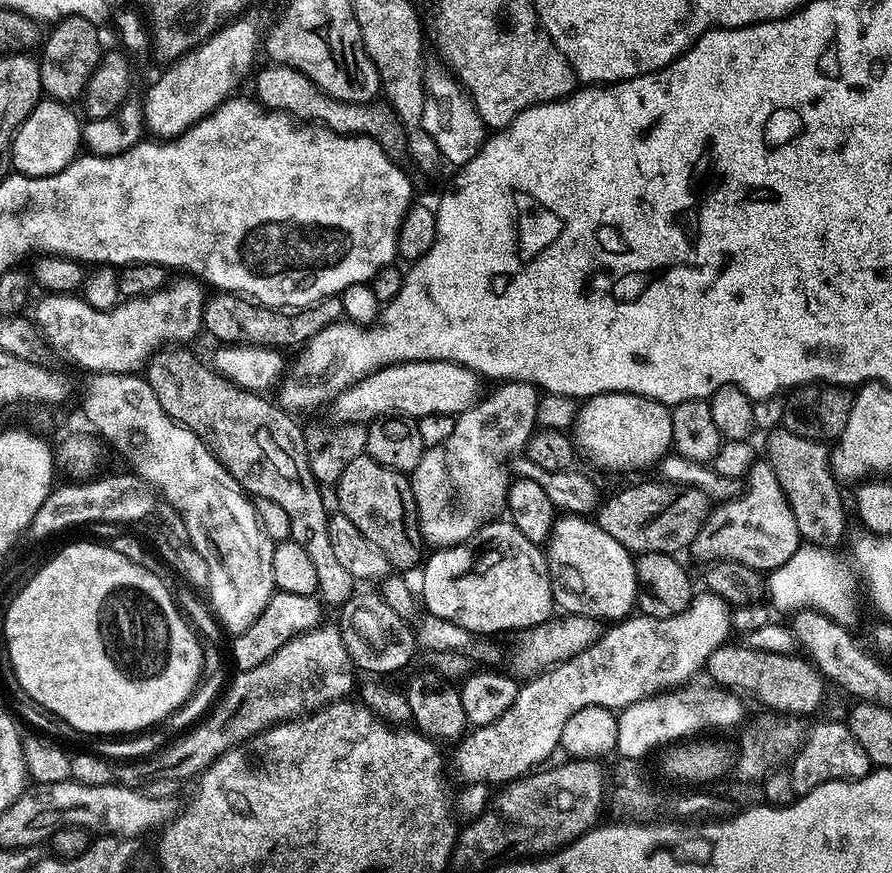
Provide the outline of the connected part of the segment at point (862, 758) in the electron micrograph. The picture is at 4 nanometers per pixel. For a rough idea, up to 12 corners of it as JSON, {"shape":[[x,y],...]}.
{"shape":[[847,723],[804,732],[790,765],[803,794],[873,771]]}

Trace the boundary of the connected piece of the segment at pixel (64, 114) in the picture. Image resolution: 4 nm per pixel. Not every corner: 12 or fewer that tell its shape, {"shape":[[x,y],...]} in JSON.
{"shape":[[42,98],[12,144],[22,176],[66,170],[81,155],[82,120]]}

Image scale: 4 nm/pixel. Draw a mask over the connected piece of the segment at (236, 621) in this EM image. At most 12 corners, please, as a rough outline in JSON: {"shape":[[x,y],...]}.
{"shape":[[274,547],[252,564],[210,552],[206,594],[228,634],[247,630],[278,591]]}

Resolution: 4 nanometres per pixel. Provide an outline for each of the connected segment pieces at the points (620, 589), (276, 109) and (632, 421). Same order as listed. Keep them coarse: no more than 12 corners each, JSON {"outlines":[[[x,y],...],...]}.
{"outlines":[[[587,515],[546,546],[561,613],[617,622],[637,607],[633,553]],[[277,63],[254,76],[265,109],[389,150],[406,129],[387,103],[342,103]],[[607,392],[583,401],[578,444],[616,468],[672,448],[669,405]]]}

